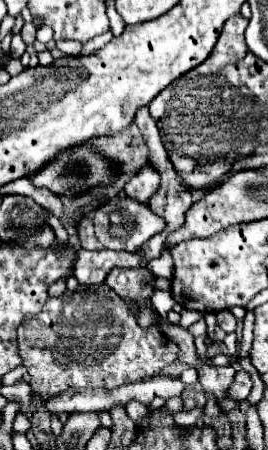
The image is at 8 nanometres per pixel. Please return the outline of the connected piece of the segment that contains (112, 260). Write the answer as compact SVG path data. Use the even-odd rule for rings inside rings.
M78 250L78 268L74 268L74 276L78 278L80 286L98 286L104 284L112 268L117 266L140 268L143 258L142 251L130 253L114 250L100 250L100 252Z

